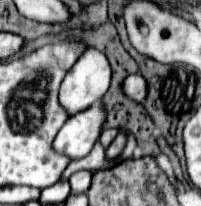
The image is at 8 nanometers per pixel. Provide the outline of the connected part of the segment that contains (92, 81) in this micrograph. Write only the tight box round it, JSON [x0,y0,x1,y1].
[60,47,110,115]

